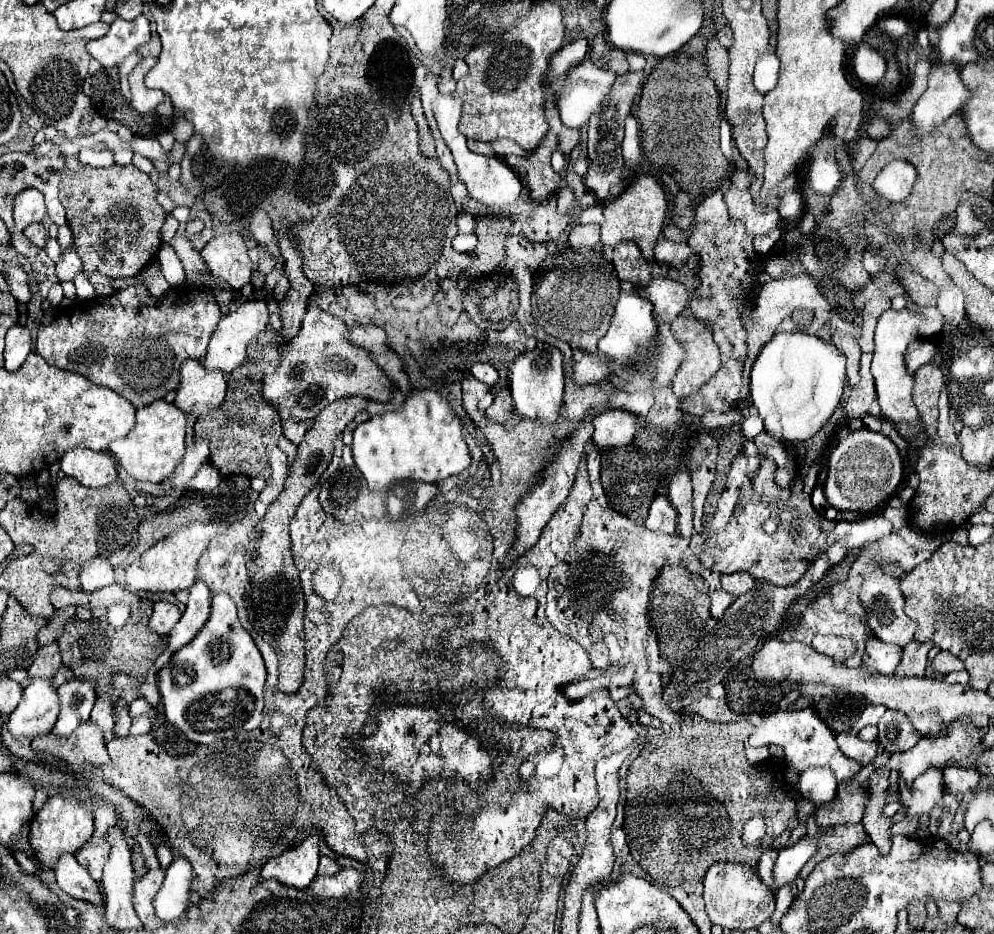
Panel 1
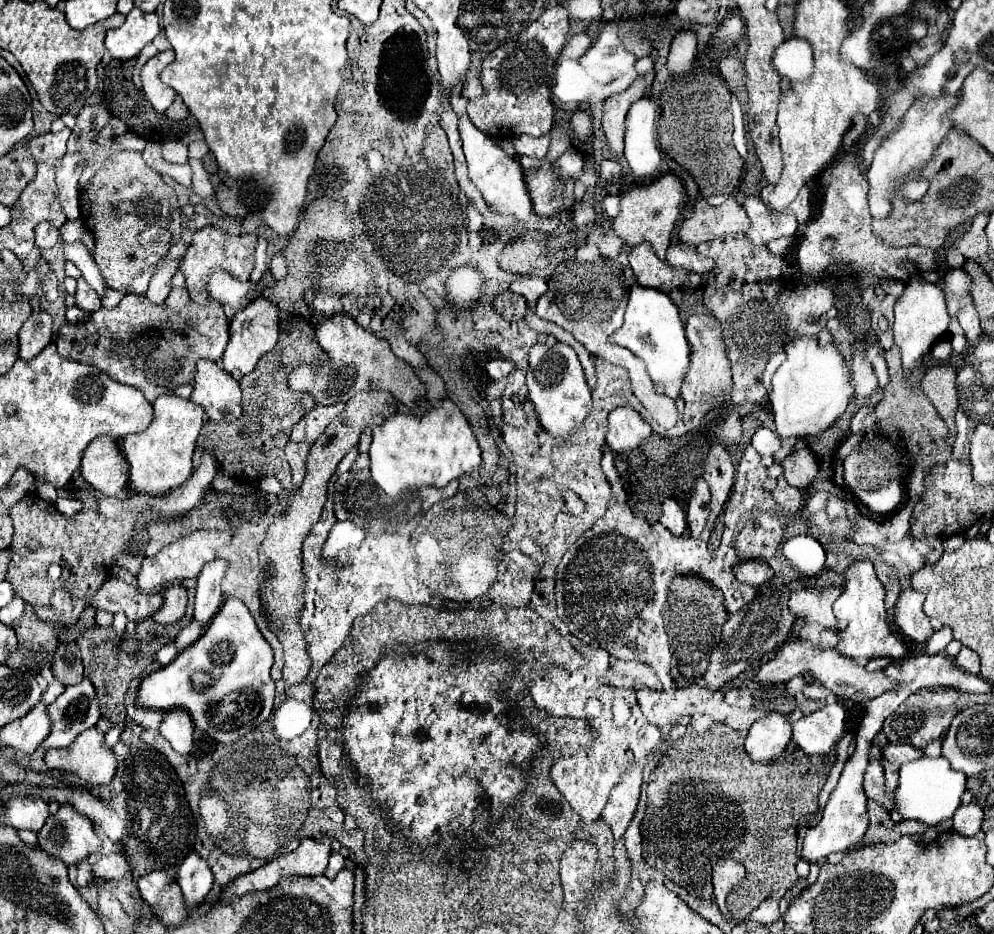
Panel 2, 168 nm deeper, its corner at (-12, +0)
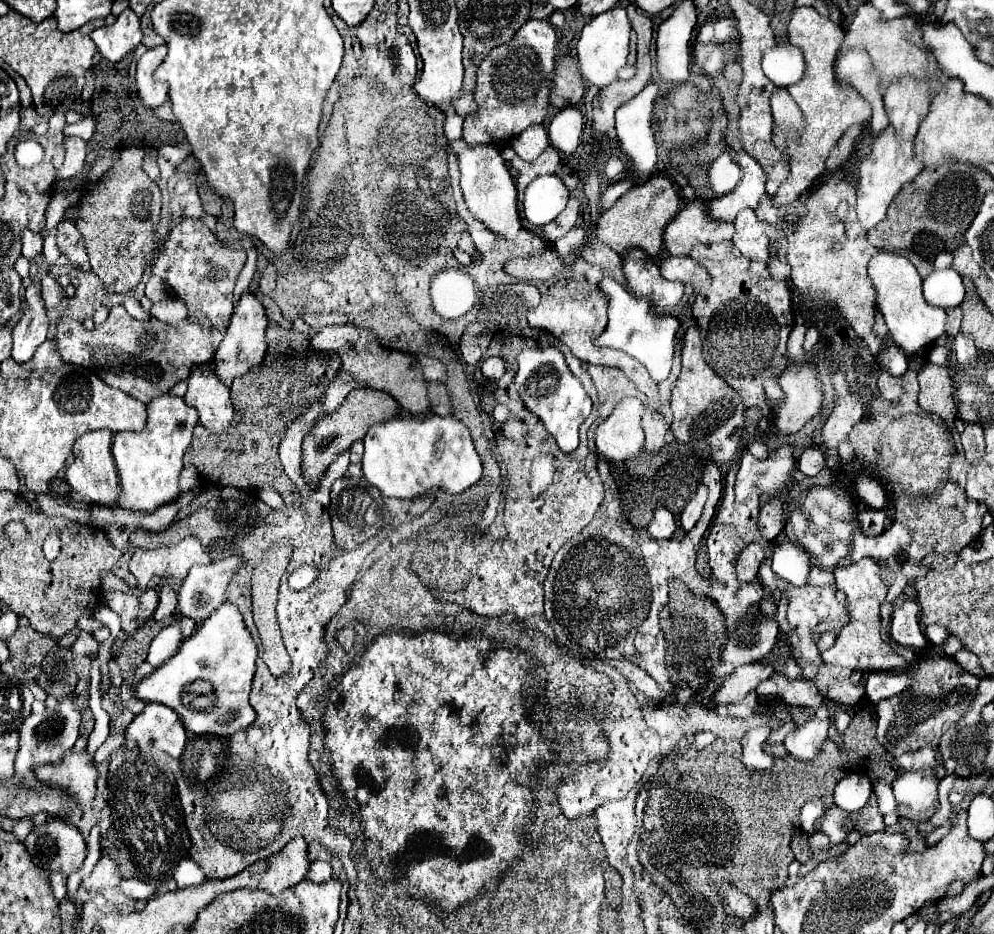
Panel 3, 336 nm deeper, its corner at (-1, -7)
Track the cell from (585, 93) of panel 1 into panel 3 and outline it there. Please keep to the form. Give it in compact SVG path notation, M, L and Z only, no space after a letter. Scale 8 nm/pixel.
M623 7L605 11L583 27L577 43L577 61L585 87L603 89L613 81L617 81L617 73L619 69L625 67L629 55L629 33L631 33L631 21Z

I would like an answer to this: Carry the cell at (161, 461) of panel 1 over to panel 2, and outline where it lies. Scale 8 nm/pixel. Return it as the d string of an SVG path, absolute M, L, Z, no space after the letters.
M164 394L156 398L152 406L154 406L152 424L140 434L128 434L122 440L122 452L130 464L130 486L136 492L158 496L166 494L172 488L182 486L190 478L192 452L204 422L204 408L176 394Z

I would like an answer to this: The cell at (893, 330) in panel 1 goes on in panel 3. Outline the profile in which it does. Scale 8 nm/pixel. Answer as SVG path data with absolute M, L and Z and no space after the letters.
M879 251L869 261L869 277L877 291L877 309L885 317L893 345L903 349L907 355L915 355L917 349L923 349L925 345L931 345L941 335L945 335L945 311L941 307L929 305L923 299L921 277L907 257L899 253Z

